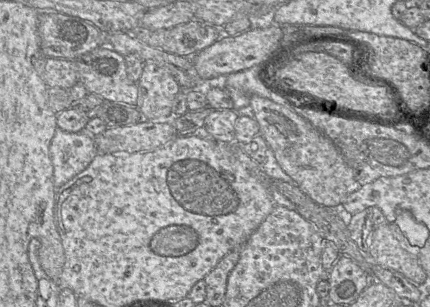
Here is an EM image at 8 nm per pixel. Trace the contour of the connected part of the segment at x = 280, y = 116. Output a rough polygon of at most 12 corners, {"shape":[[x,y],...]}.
{"shape":[[250,106],[278,164],[315,203],[359,189],[338,148],[290,108]]}

